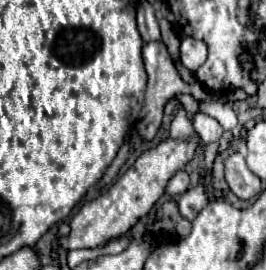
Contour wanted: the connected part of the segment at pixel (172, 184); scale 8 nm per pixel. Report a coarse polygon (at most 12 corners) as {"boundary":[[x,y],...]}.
{"boundary":[[186,171],[168,181],[168,195],[182,195],[190,183]]}

